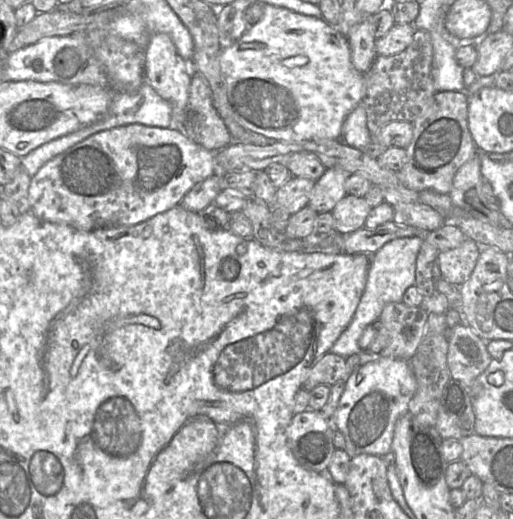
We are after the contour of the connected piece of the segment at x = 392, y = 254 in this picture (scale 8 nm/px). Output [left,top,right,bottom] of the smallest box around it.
[329,237,423,365]

